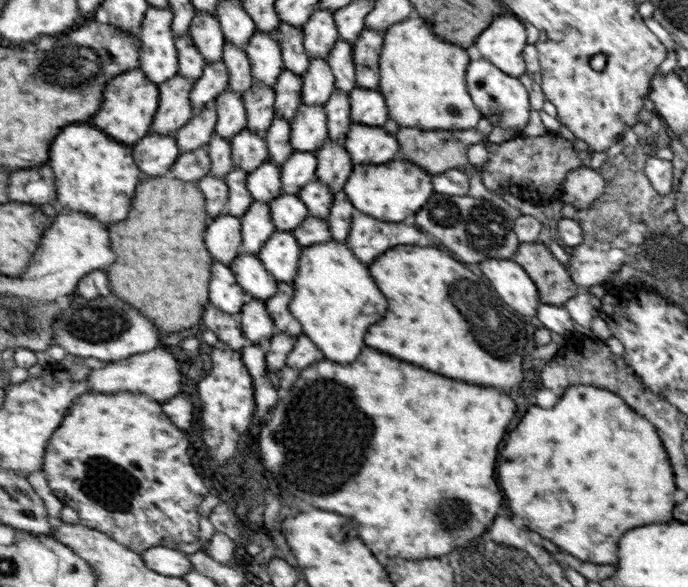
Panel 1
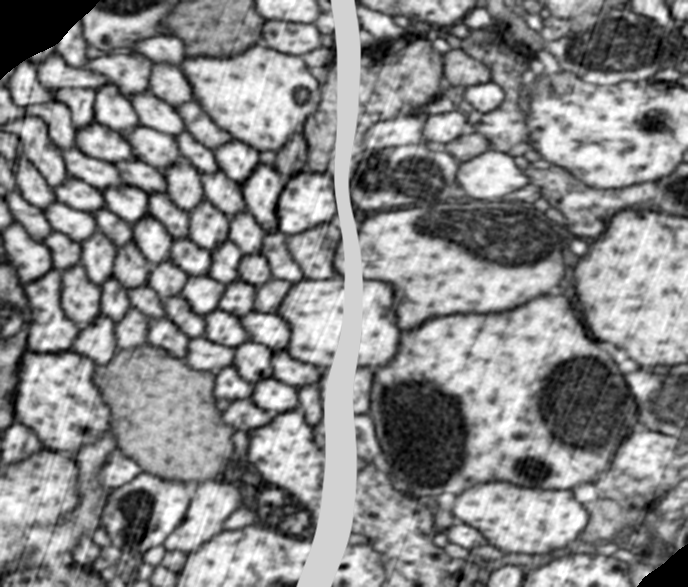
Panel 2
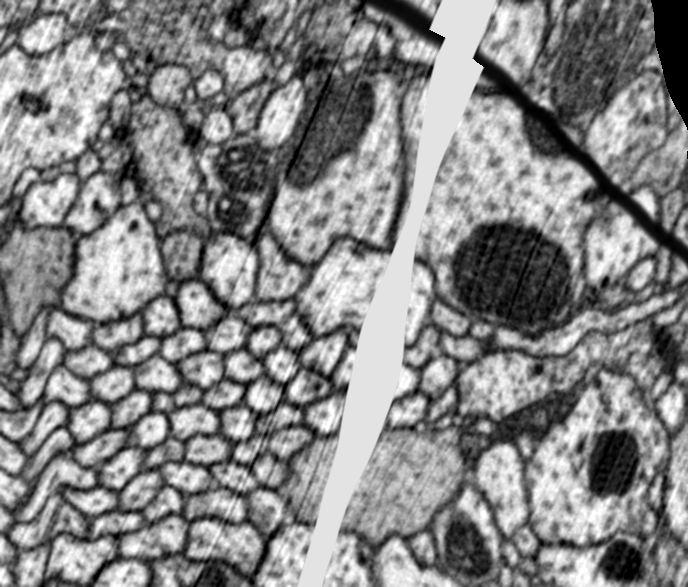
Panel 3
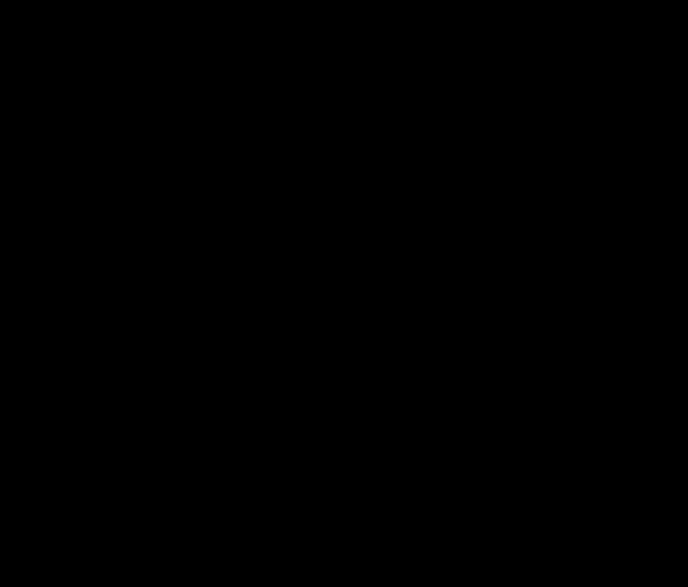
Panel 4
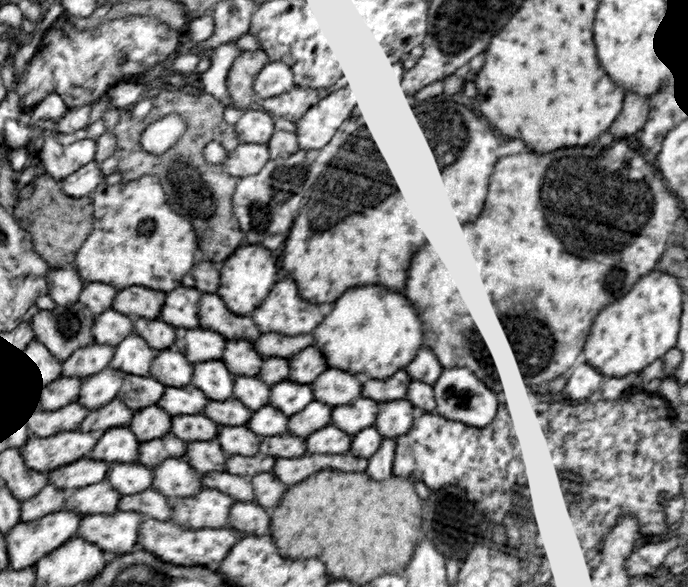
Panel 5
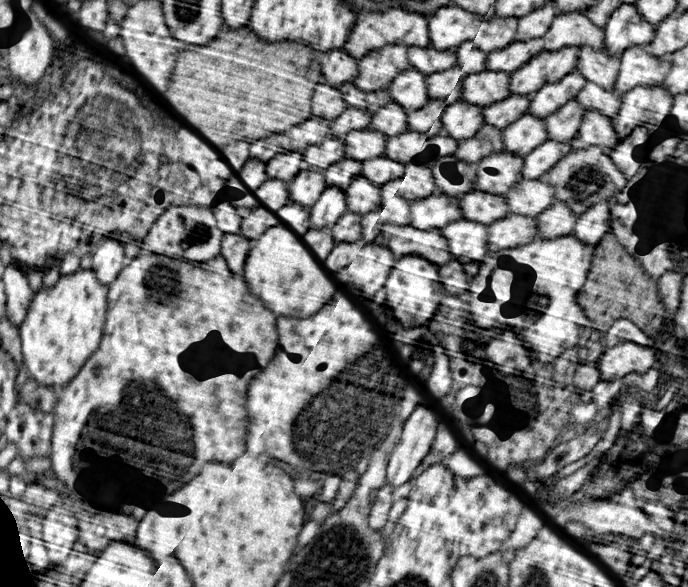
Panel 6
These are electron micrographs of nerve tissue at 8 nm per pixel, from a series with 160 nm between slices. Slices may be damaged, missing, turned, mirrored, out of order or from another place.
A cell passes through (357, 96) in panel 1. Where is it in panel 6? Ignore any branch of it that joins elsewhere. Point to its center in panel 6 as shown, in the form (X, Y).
(466, 241)

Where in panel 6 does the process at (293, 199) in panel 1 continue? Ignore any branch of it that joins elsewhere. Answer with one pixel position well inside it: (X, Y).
(331, 208)

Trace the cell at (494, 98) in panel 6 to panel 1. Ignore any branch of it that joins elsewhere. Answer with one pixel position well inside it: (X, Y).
(239, 28)

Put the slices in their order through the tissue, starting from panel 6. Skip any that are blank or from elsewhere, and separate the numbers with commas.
6, 5, 2, 3, 1

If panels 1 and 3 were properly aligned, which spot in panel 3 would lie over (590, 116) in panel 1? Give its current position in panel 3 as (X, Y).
(94, 95)

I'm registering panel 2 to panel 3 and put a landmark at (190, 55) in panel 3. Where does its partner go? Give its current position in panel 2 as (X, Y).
(500, 67)

